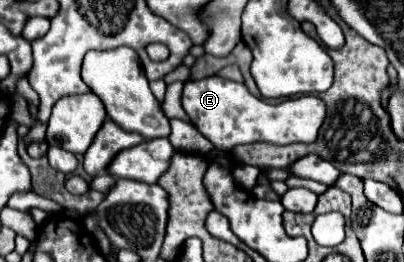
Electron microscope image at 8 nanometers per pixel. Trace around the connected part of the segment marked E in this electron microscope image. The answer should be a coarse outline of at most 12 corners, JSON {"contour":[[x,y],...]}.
{"contour":[[209,76],[183,86],[183,110],[219,150],[313,142],[325,102],[279,104]]}

